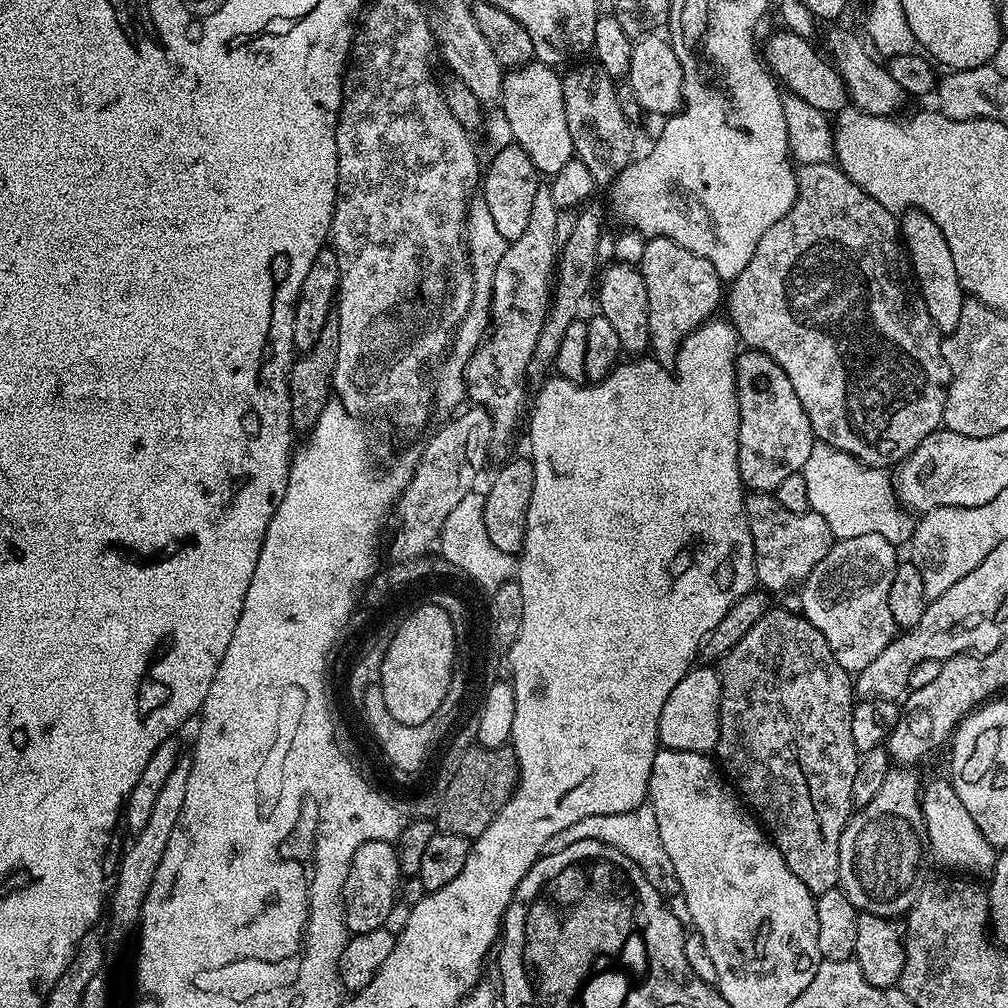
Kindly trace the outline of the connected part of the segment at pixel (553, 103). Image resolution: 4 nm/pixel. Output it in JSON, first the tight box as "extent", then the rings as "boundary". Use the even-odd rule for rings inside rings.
{"extent":[499,62,574,177],"boundary":[[[539,62],[522,64],[505,71],[499,107],[512,131],[511,139],[530,154],[537,173],[554,177],[565,164],[574,159],[569,127],[563,105],[562,76],[555,67]]]}

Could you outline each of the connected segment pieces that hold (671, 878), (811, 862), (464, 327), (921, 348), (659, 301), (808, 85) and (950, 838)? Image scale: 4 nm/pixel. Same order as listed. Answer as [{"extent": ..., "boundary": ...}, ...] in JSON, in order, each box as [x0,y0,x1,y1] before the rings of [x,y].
[{"extent":[544,802,691,926],"boundary":[[[650,802],[639,804],[634,810],[626,810],[626,814],[606,814],[582,818],[582,822],[574,822],[574,826],[566,826],[562,834],[554,834],[550,842],[546,842],[544,852],[558,854],[558,850],[566,850],[566,846],[574,846],[574,842],[597,840],[630,858],[642,874],[658,890],[658,894],[667,904],[669,910],[685,926],[691,925],[690,906],[686,906],[686,898],[682,894],[682,886],[678,882],[678,874],[674,870],[674,862],[670,862],[670,854],[666,854],[666,846],[662,846],[662,838],[658,834],[658,818],[654,818],[654,806]]]},{"extent":[714,606,861,896],"boundary":[[[781,606],[769,607],[768,613],[758,618],[758,622],[750,626],[750,630],[746,630],[742,642],[738,642],[738,646],[734,646],[719,660],[718,671],[720,674],[720,737],[714,749],[715,759],[723,775],[731,781],[735,791],[742,797],[743,803],[755,813],[759,823],[766,826],[770,839],[782,854],[786,866],[790,866],[793,874],[803,882],[806,890],[810,890],[813,896],[826,894],[826,890],[835,888],[840,883],[838,842],[842,838],[842,830],[846,826],[848,817],[854,811],[852,803],[854,774],[858,774],[861,758],[861,753],[857,752],[854,746],[854,733],[850,731],[850,718],[854,703],[853,677],[841,666],[838,658],[834,658],[834,650],[830,650],[830,642],[822,638],[820,631],[803,614],[788,612]]]},{"extent":[434,202,506,409],"boundary":[[[476,202],[468,209],[466,221],[466,243],[468,245],[468,258],[472,262],[472,277],[474,278],[474,294],[470,302],[470,310],[466,318],[458,326],[456,335],[452,337],[450,349],[451,358],[445,359],[439,365],[440,385],[437,383],[434,388],[434,400],[437,405],[444,408],[455,409],[461,399],[465,399],[464,390],[464,363],[474,354],[474,350],[484,339],[490,327],[490,313],[492,311],[492,283],[494,282],[494,270],[498,262],[502,262],[502,254],[506,242],[498,230],[494,230],[494,218],[490,218],[490,210],[482,202]]]},{"extent":[726,163,952,466],"boundary":[[[835,163],[799,165],[796,173],[796,201],[781,220],[766,229],[742,274],[735,276],[727,285],[726,308],[727,304],[727,319],[742,337],[743,343],[745,340],[749,349],[765,352],[774,358],[774,362],[778,362],[778,366],[782,366],[782,370],[786,370],[786,378],[790,378],[790,386],[794,386],[794,394],[798,394],[798,402],[802,402],[806,418],[810,418],[813,437],[819,443],[834,446],[861,464],[888,466],[891,460],[899,462],[910,455],[922,442],[922,438],[941,427],[952,375],[942,354],[942,333],[934,326],[930,310],[926,310],[926,302],[916,287],[916,277],[912,275],[912,265],[908,263],[897,217],[886,206],[882,206],[882,202],[874,202],[874,198],[870,198],[870,194],[848,179]]]},{"extent":[638,235,722,366],"boundary":[[[653,235],[645,243],[638,265],[646,282],[646,302],[650,314],[650,352],[661,364],[668,366],[676,359],[677,351],[684,340],[699,328],[705,320],[713,319],[716,307],[722,304],[722,281],[708,260],[691,252],[686,246],[674,242],[668,236]]]},{"extent":[762,30,850,114],"boundary":[[[787,30],[779,31],[774,33],[768,45],[762,48],[767,69],[785,89],[788,87],[787,91],[791,95],[802,98],[802,102],[810,102],[814,110],[825,114],[843,113],[847,109],[844,107],[849,107],[850,104],[848,88],[844,85],[844,79],[837,74],[835,67],[823,55],[820,57],[816,53],[811,39]]]},{"extent":[921,778,997,873],"boundary":[[[936,778],[921,789],[921,808],[929,851],[944,864],[970,872],[989,873],[996,864],[997,849],[986,841],[978,824],[958,799],[949,779]]]}]

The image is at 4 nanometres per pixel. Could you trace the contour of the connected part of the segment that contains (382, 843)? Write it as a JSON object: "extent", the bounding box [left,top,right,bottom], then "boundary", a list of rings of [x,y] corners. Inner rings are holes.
{"extent":[344,840,402,933],"boundary":[[[371,840],[354,854],[348,877],[344,883],[344,924],[349,933],[378,930],[386,922],[386,914],[398,903],[398,889],[402,877],[398,866],[395,843],[387,840]]]}

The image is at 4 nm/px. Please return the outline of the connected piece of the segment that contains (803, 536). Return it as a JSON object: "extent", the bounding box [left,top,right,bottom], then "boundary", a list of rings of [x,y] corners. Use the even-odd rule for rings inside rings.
{"extent":[744,491,834,594],"boundary":[[[749,491],[744,497],[744,517],[754,542],[756,578],[761,589],[783,594],[803,585],[810,570],[831,550],[834,537],[828,531],[826,518],[813,512],[791,512],[776,501],[771,492]]]}

